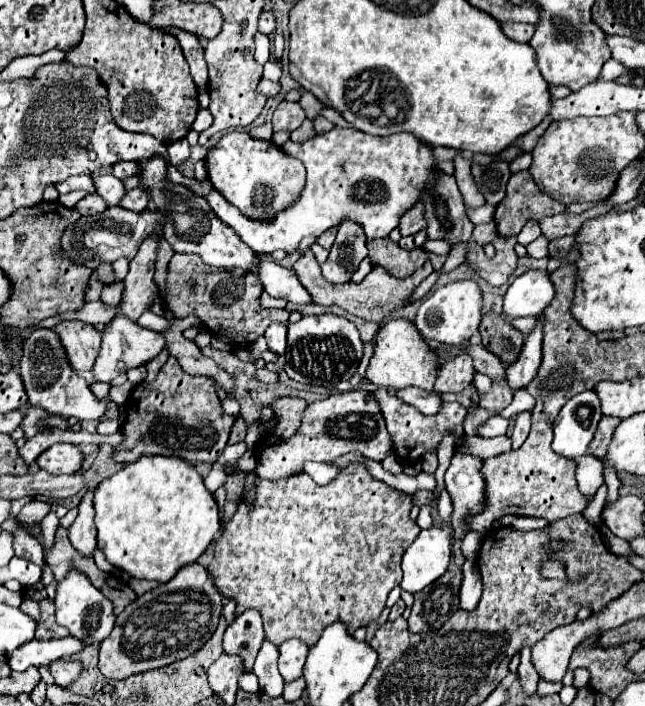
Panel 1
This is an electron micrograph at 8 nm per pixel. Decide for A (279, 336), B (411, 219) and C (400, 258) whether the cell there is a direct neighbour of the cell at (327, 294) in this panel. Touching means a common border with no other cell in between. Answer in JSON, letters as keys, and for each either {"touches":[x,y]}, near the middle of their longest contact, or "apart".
{"A":"apart","B":"apart","C":{"touches":[399,277]}}

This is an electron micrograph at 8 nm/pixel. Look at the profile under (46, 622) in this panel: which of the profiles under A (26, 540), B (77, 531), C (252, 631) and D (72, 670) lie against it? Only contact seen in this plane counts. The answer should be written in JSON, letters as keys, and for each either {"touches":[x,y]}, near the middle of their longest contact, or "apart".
{"A":"apart","B":"apart","C":"apart","D":"apart"}

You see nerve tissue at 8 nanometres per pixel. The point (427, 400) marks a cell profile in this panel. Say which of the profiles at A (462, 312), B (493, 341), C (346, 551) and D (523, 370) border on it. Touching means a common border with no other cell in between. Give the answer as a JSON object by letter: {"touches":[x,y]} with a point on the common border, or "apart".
{"A":"apart","B":"apart","C":"apart","D":"apart"}

